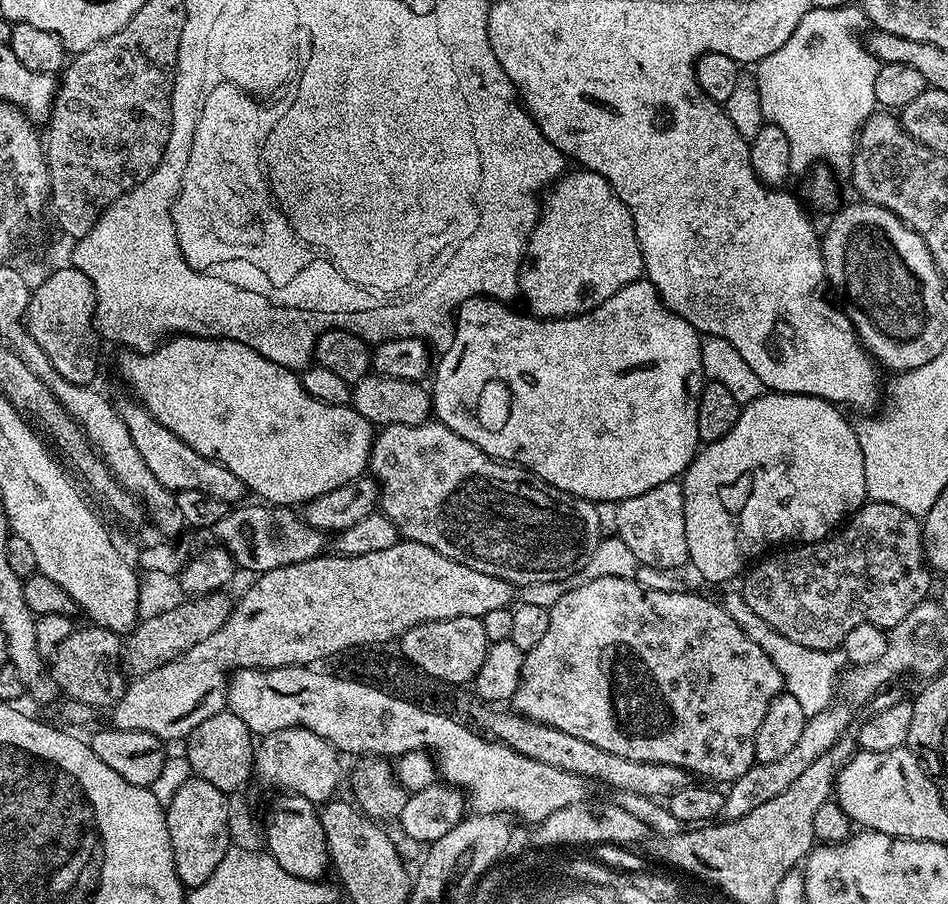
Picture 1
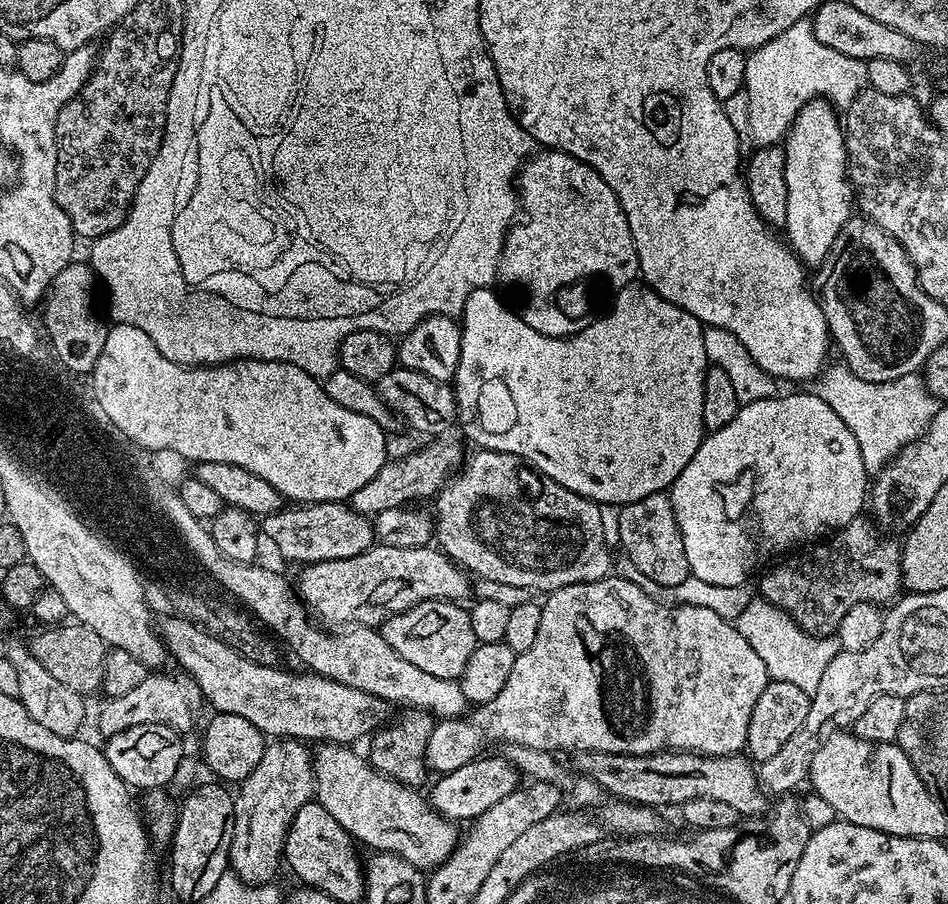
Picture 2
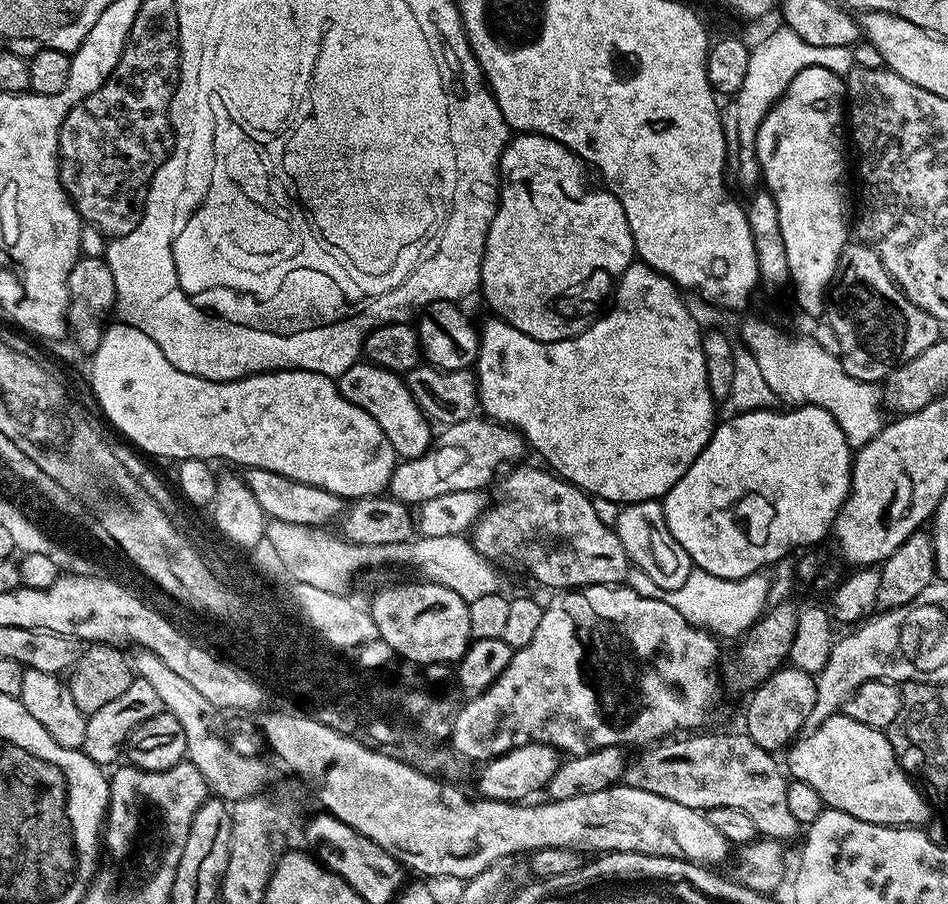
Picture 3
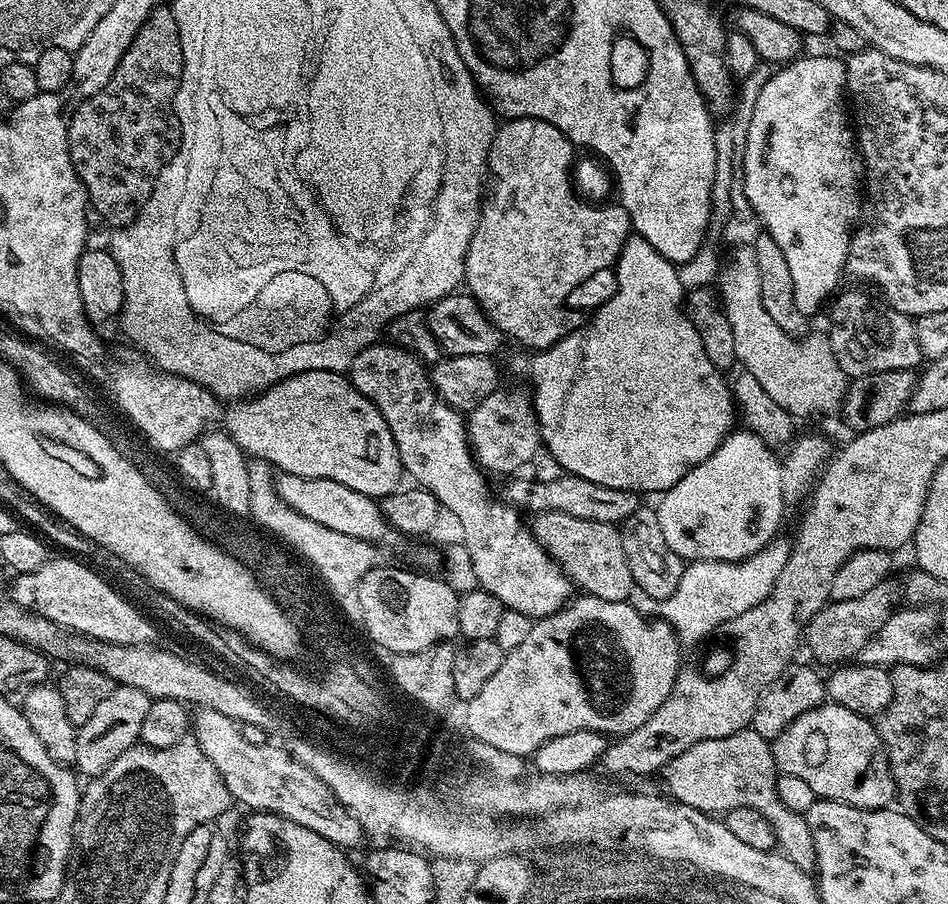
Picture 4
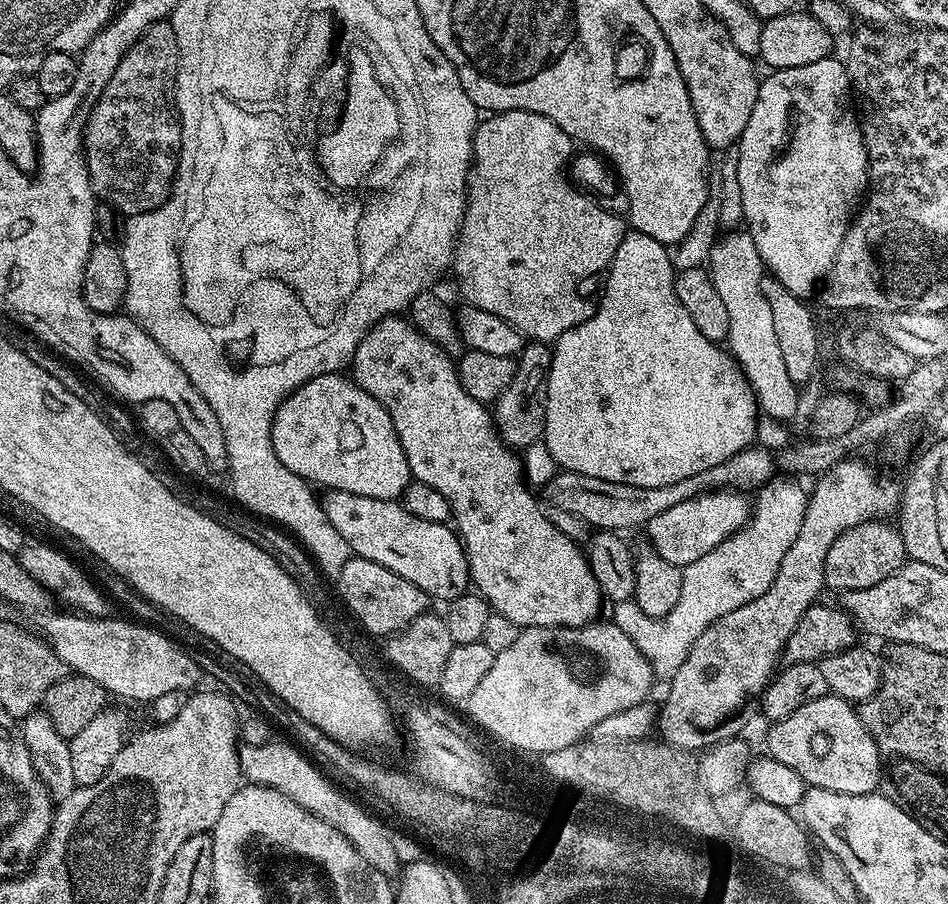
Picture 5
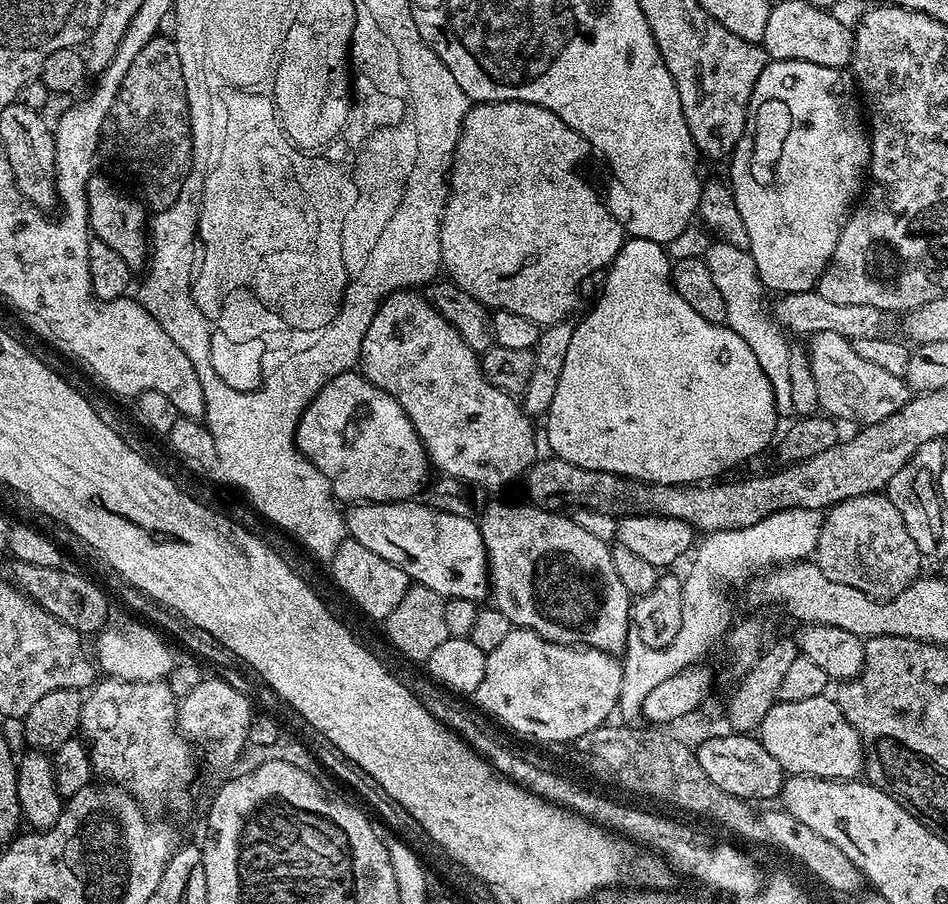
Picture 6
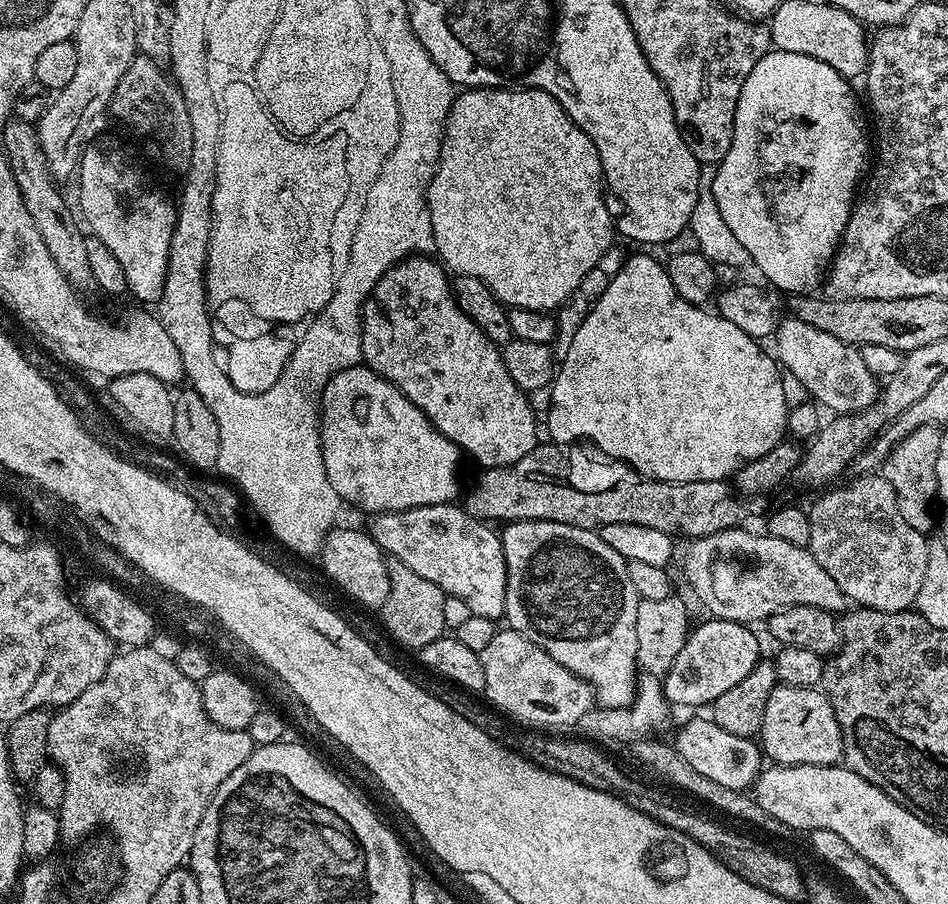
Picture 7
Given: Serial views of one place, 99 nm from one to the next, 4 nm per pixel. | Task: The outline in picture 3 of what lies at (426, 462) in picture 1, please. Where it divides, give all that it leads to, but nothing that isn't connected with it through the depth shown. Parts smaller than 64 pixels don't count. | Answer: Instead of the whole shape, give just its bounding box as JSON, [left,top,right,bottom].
[470,466,630,590]

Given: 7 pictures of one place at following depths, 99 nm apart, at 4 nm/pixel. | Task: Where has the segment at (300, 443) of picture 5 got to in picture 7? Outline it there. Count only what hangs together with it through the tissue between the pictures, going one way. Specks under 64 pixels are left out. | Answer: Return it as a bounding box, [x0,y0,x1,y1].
[320,366,462,512]

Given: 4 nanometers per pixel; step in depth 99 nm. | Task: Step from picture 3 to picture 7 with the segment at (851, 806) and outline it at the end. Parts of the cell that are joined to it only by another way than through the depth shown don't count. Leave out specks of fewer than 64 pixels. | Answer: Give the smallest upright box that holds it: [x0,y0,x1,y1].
[758,683,844,766]

